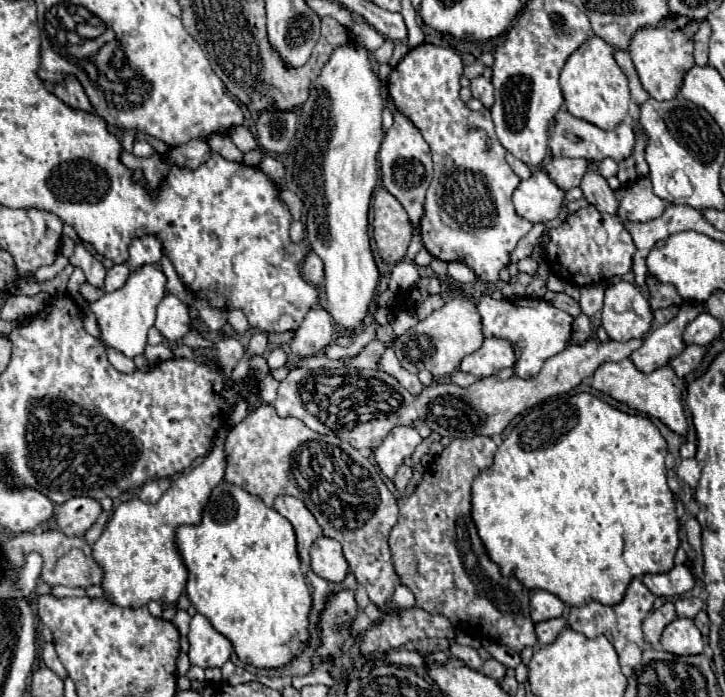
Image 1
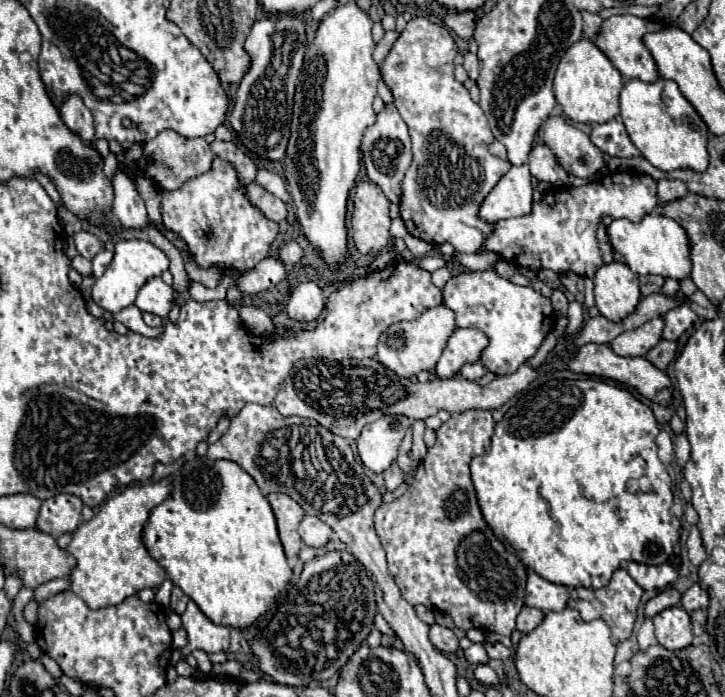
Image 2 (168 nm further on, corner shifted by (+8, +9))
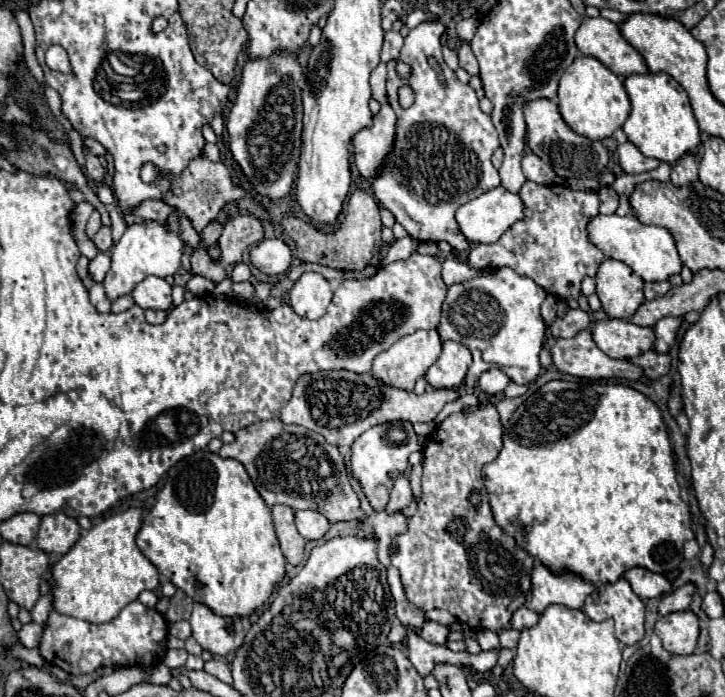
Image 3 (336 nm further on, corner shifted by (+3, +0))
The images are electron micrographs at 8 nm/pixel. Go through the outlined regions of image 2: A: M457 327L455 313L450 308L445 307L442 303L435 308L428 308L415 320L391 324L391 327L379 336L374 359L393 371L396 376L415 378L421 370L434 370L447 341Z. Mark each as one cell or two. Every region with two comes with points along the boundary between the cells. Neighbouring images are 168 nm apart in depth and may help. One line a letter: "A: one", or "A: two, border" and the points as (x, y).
A: one

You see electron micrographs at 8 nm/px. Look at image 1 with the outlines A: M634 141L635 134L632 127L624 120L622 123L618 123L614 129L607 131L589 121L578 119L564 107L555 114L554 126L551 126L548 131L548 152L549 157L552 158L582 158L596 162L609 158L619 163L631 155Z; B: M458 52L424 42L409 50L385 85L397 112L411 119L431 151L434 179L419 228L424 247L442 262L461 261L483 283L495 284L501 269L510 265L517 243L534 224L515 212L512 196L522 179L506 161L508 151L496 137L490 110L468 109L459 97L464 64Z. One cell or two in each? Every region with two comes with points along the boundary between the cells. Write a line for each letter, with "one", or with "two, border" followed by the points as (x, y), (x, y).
A: one
B: one

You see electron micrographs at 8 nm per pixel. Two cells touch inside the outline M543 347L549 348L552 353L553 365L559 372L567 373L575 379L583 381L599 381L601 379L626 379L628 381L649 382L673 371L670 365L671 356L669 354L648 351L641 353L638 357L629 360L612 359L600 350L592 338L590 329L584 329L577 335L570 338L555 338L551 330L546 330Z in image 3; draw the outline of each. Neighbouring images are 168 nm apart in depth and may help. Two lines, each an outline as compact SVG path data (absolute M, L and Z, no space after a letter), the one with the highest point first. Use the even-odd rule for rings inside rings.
M584 329L570 338L555 338L551 330L546 330L543 347L549 348L552 353L553 365L559 372L567 373L575 379L583 381L599 381L601 379L626 379L628 381L649 382L644 371L629 360L612 359L600 350L592 338L590 329Z
M653 350L641 353L638 357L629 359L629 361L641 367L648 380L659 379L659 377L673 371L673 367L670 365L671 356Z

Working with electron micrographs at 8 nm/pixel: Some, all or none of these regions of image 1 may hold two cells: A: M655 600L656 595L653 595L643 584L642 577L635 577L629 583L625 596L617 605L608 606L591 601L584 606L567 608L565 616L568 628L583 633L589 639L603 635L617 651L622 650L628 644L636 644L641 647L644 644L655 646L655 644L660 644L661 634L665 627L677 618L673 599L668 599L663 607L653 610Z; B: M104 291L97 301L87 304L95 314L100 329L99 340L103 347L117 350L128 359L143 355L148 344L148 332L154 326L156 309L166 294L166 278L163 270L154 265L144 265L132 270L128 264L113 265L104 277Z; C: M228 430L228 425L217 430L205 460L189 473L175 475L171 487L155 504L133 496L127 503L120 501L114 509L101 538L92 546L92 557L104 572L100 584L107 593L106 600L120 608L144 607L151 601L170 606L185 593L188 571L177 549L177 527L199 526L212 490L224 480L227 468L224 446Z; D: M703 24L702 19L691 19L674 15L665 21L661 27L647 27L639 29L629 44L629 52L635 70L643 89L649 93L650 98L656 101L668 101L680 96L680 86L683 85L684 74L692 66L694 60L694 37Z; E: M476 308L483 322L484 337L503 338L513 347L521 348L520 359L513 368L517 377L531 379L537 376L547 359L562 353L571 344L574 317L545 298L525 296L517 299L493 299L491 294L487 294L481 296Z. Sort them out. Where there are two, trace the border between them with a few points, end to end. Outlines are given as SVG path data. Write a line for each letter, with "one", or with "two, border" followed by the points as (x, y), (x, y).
A: two, border (652, 610), (644, 617), (641, 624), (643, 639), (646, 643)
B: two, border (131, 269), (123, 286), (106, 292)
C: one
D: one
E: one

